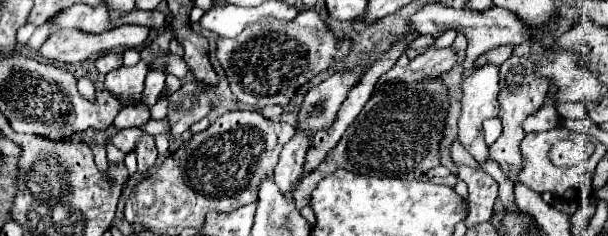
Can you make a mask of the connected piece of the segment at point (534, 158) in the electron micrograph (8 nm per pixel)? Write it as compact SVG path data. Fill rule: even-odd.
M559 125L559 127L553 127L549 131L541 131L541 133L529 133L523 137L521 141L521 155L524 157L524 167L519 175L521 183L533 189L533 191L540 194L544 192L551 192L557 197L567 197L567 191L572 189L572 200L577 201L580 198L580 193L586 190L591 190L592 174L584 167L557 167L549 161L547 153L551 149L551 145L559 139L573 139L575 133L569 131L567 127ZM583 177L583 179L581 179Z

